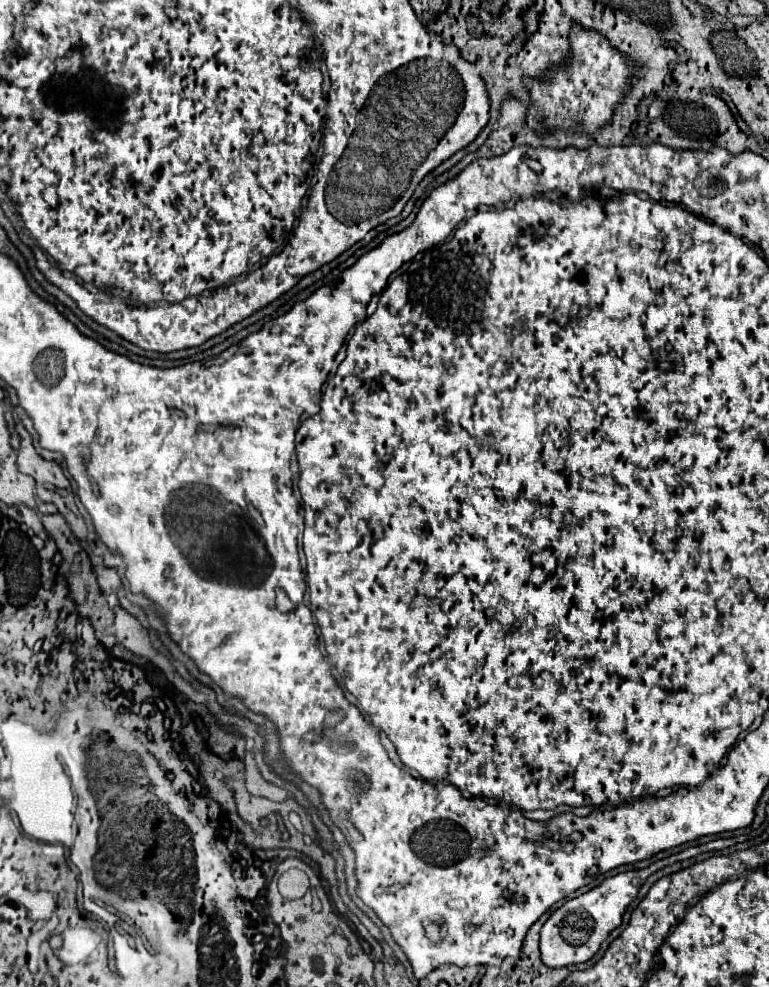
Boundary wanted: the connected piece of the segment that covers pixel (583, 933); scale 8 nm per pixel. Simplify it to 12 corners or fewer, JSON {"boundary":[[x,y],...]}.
{"boundary":[[649,869],[563,903],[541,929],[547,967],[589,961]]}

